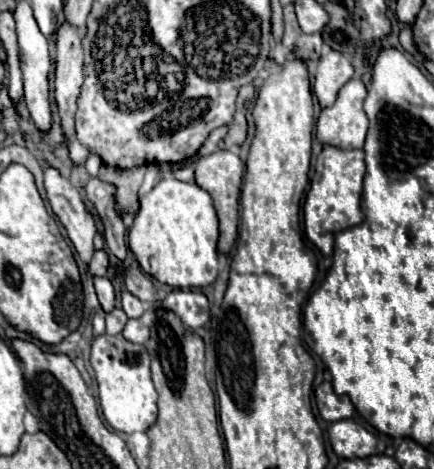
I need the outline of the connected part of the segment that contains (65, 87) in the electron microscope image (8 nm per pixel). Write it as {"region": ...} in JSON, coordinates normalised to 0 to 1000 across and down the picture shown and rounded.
{"region":[[[145,51],[131,68],[131,124],[127,124],[127,217],[131,239],[141,252],[141,273],[150,281],[150,294],[159,303],[159,337],[173,354],[191,354],[205,337],[205,320],[182,303],[173,277],[168,277],[168,252],[177,239],[177,209],[187,200],[187,175],[191,175],[191,102],[187,102],[191,72],[177,68],[168,55]]]}

